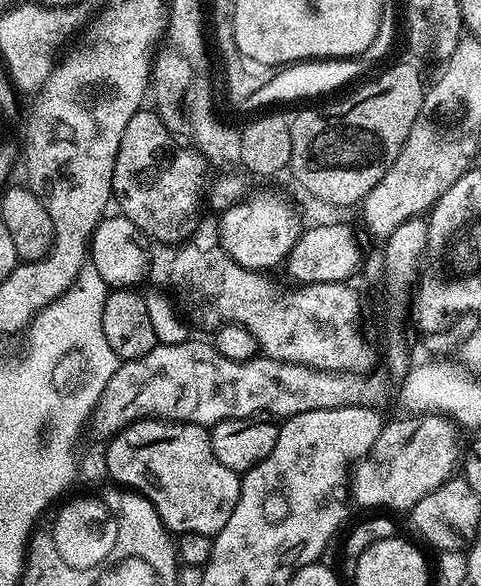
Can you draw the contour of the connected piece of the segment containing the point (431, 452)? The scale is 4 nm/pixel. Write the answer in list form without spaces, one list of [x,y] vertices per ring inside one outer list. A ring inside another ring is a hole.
[[[440,415],[399,418],[392,423],[384,422],[381,437],[373,441],[373,449],[350,472],[350,498],[363,507],[388,507],[391,513],[410,512],[425,493],[433,493],[437,485],[456,474],[461,443],[459,447],[460,432],[455,423]]]

